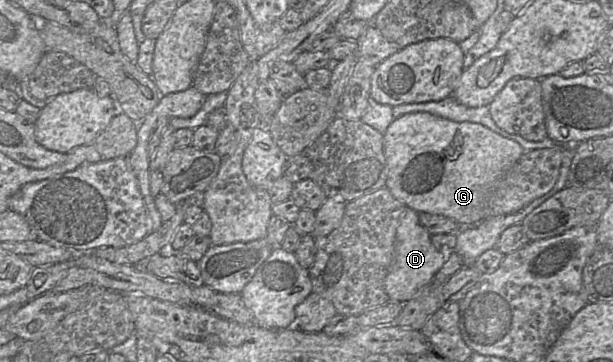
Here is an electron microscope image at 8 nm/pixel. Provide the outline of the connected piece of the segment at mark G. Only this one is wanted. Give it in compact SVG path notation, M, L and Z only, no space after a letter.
M428 112L395 118L383 134L388 167L386 186L407 207L451 218L462 227L487 218L487 199L504 174L525 150L486 126L456 122Z

